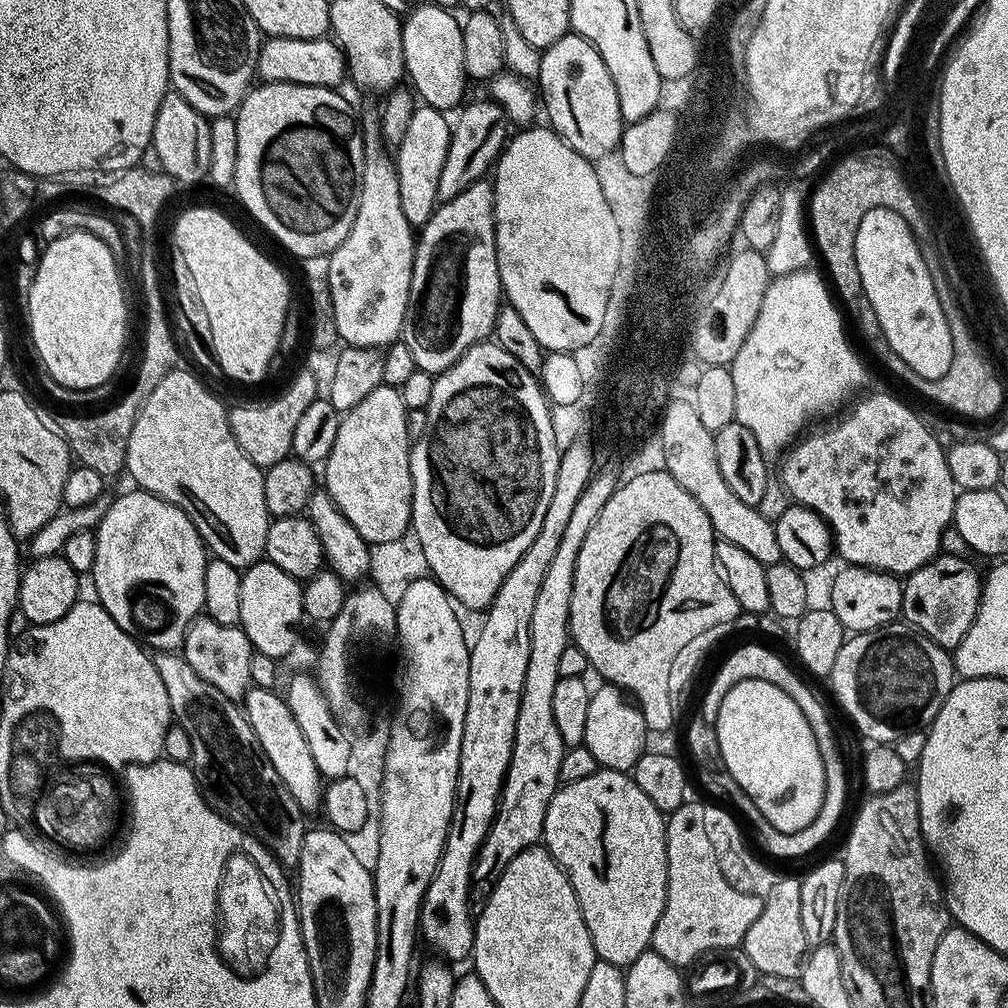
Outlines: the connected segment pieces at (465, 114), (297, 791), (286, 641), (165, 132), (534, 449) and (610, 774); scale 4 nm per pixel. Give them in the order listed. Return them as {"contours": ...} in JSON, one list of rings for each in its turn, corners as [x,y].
{"contours":[[[[491,98],[467,104],[465,103],[459,109],[460,117],[451,125],[452,141],[446,150],[446,163],[442,166],[442,175],[438,177],[440,204],[458,198],[458,194],[462,194],[462,190],[474,186],[474,182],[485,179],[489,175],[490,169],[500,159],[500,154],[510,136],[510,131],[508,132],[510,121],[502,105]]],[[[252,687],[242,702],[242,708],[267,756],[274,766],[291,797],[298,802],[303,812],[321,807],[323,803],[324,780],[314,762],[313,752],[298,726],[286,700],[274,690]]],[[[262,558],[257,564],[251,564],[243,569],[242,582],[242,614],[239,627],[250,638],[253,649],[264,655],[281,658],[296,644],[296,627],[300,620],[305,619],[302,606],[304,593],[301,581],[295,580],[286,570],[278,570],[267,560]]],[[[169,90],[158,106],[152,131],[151,146],[158,152],[159,167],[172,177],[177,185],[196,184],[207,177],[210,170],[209,117],[204,116],[182,94]]],[[[495,342],[475,344],[456,363],[451,364],[444,372],[439,373],[432,381],[432,397],[426,409],[428,414],[428,431],[412,445],[410,458],[410,474],[412,475],[412,522],[411,531],[416,532],[422,542],[423,553],[426,554],[428,571],[444,587],[457,605],[465,604],[468,608],[487,609],[498,594],[502,582],[526,554],[530,542],[538,535],[542,526],[542,518],[546,515],[546,506],[550,506],[550,498],[554,494],[554,482],[560,465],[561,449],[556,448],[556,432],[552,429],[552,416],[548,413],[550,401],[545,395],[539,379],[514,354],[510,354],[503,346]]],[[[598,770],[590,774],[590,778],[582,778],[582,782],[557,788],[546,810],[543,847],[568,875],[586,930],[590,930],[592,945],[601,960],[627,966],[643,952],[649,951],[654,926],[658,926],[658,918],[662,918],[668,893],[665,823],[665,813],[660,812],[646,794],[642,794],[628,772],[611,770]]]]}

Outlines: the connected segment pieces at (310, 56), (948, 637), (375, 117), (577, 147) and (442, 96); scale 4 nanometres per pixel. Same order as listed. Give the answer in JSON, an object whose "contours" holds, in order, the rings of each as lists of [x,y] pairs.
{"contours":[[[[273,36],[261,43],[256,75],[269,84],[305,84],[336,90],[349,73],[347,58],[335,39],[328,36],[319,36],[313,40]]],[[[941,554],[928,560],[903,581],[902,616],[913,628],[943,648],[955,650],[976,617],[980,605],[982,576],[968,560]]],[[[372,108],[365,110],[364,120],[362,116],[362,135],[364,138],[364,165],[362,166],[358,214],[354,218],[354,226],[350,230],[350,234],[339,246],[331,249],[329,256],[332,257],[328,260],[326,279],[332,295],[337,337],[345,345],[354,348],[384,350],[389,344],[397,343],[404,331],[417,237],[414,235],[414,225],[406,222],[406,214],[402,214],[402,198],[398,194],[396,162],[385,145],[384,135],[380,133],[380,112],[376,108],[375,110]]],[[[569,34],[543,49],[538,84],[538,96],[542,101],[543,111],[544,108],[548,111],[547,123],[575,152],[595,162],[603,155],[619,149],[626,125],[618,102],[618,90],[614,86],[614,78],[610,78],[610,70],[606,70],[606,62],[602,62],[602,54],[598,54],[598,50],[589,40]]],[[[432,2],[422,5],[421,8],[412,8],[403,21],[402,49],[405,50],[407,79],[412,79],[410,84],[415,95],[427,107],[441,110],[449,110],[448,108],[452,107],[455,109],[465,99],[464,87],[470,84],[469,74],[464,68],[464,29],[461,21],[456,21],[452,15],[449,9],[441,8],[439,3]]]]}

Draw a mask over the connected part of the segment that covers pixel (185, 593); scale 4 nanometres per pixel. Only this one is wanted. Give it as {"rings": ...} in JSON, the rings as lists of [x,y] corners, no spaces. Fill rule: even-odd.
{"rings":[[[131,490],[125,496],[117,495],[109,512],[102,518],[99,527],[95,529],[96,533],[96,561],[90,573],[90,579],[96,583],[95,599],[118,622],[118,626],[129,636],[135,638],[141,645],[147,646],[156,652],[175,652],[184,643],[184,635],[192,621],[201,615],[204,607],[204,587],[206,586],[206,566],[210,556],[206,551],[206,545],[196,532],[196,527],[190,522],[190,518],[178,506],[174,506],[169,500],[163,500],[161,496],[155,496],[153,492],[143,490]]]}

